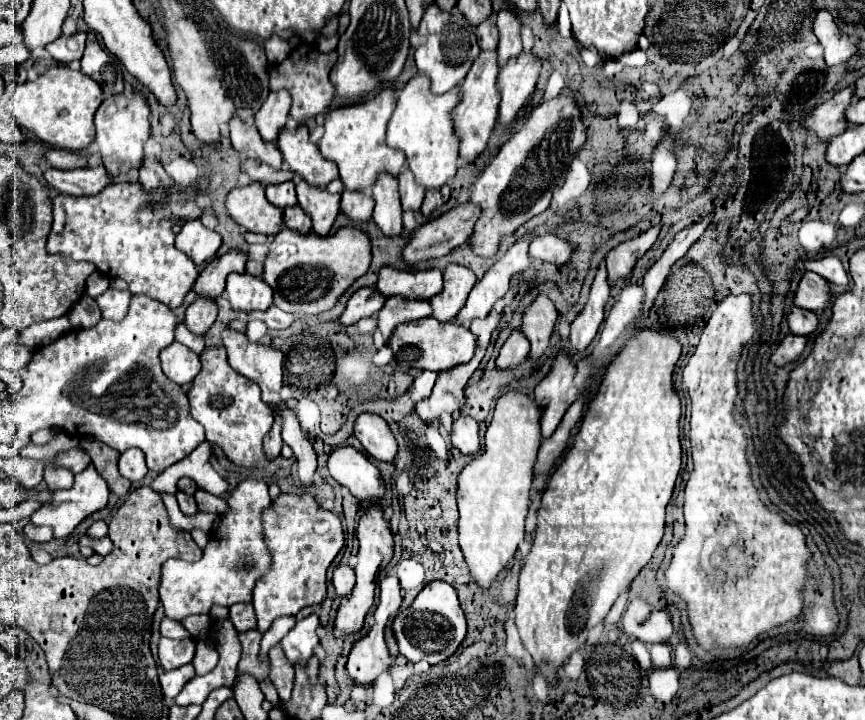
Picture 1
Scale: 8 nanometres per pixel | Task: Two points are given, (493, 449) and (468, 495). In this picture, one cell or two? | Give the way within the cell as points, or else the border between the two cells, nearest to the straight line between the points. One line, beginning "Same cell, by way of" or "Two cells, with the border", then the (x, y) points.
Same cell, by way of (476, 472)

